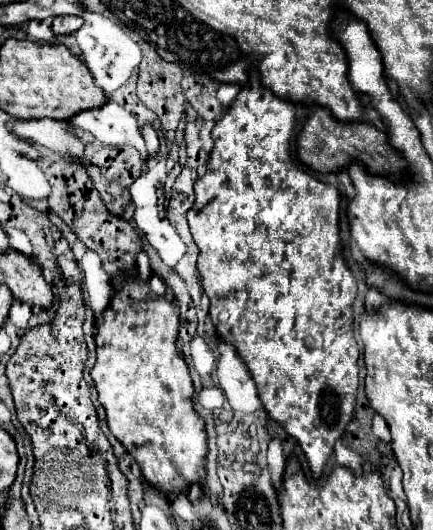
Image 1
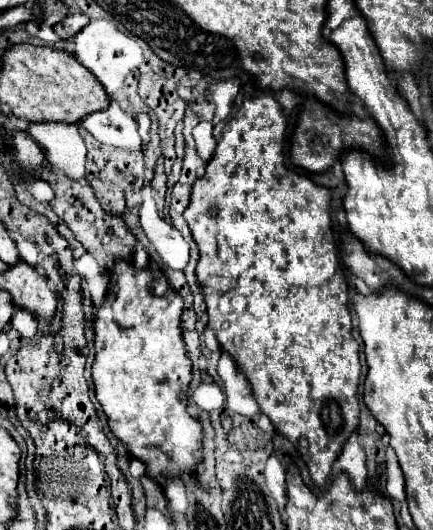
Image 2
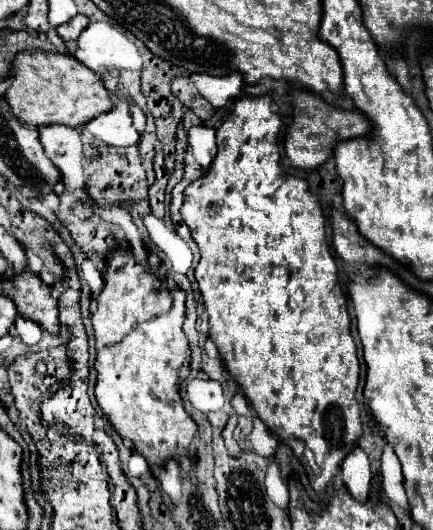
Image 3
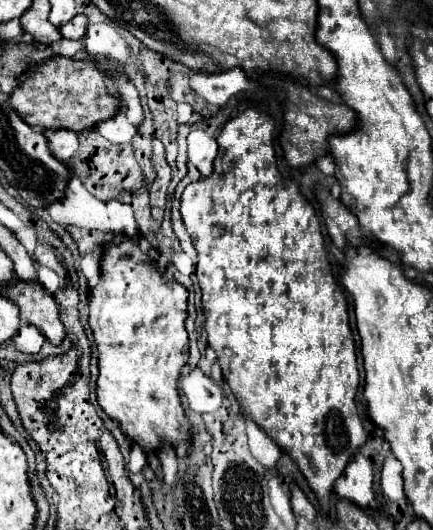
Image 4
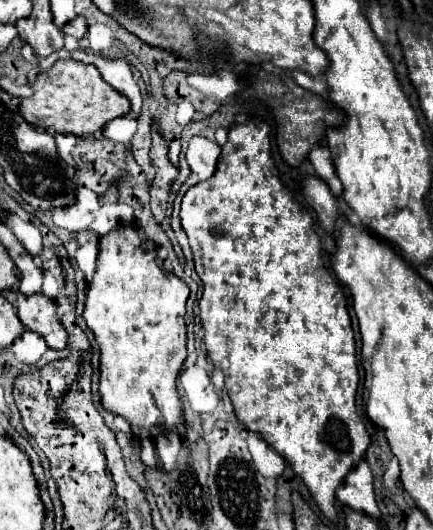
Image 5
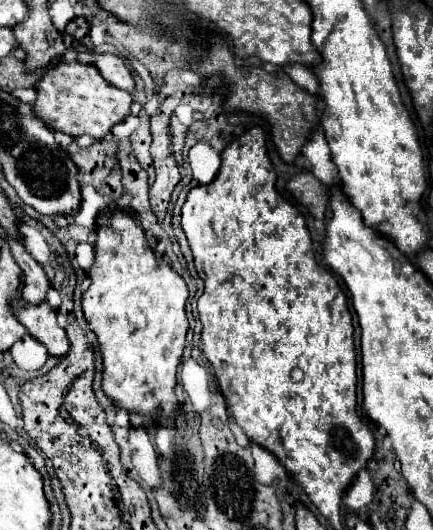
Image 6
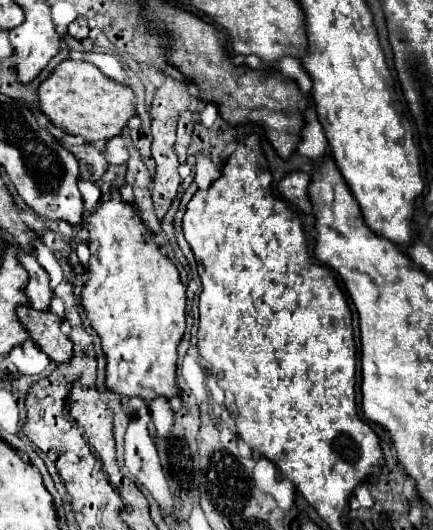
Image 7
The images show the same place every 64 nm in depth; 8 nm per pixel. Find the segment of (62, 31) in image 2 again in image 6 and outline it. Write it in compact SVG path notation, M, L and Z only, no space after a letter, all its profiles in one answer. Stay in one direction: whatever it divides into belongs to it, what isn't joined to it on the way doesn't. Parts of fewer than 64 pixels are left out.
M74 18L68 26L66 26L66 34L70 34L76 40L82 40L88 34L88 22L86 18Z

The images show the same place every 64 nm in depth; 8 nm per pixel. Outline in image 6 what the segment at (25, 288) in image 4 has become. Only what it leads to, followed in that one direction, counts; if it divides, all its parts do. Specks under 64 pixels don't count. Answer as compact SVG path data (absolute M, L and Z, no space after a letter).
M22 302L16 318L26 326L26 330L36 340L40 340L46 346L48 354L52 354L56 358L66 356L66 352L70 348L68 338L66 338L66 332L58 326L56 312L48 302L42 302L42 304Z

